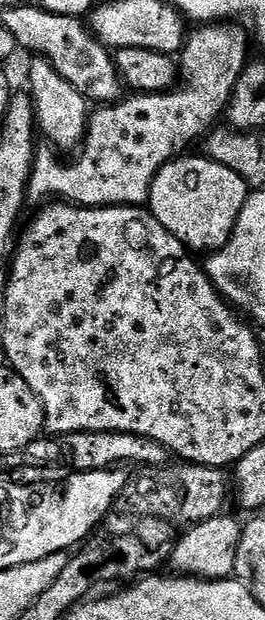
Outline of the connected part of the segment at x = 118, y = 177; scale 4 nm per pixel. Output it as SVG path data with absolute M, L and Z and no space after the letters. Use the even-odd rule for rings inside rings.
M211 22L206 26L199 26L199 28L190 33L186 44L183 46L181 53L181 72L185 77L187 76L187 84L180 83L178 86L171 89L170 92L145 92L142 94L131 94L126 98L120 98L114 104L105 104L96 107L90 113L89 123L87 125L87 135L85 143L82 145L79 157L76 158L72 164L66 164L63 160L58 160L56 149L51 146L47 148L40 147L35 153L35 165L31 171L31 177L27 183L27 204L33 206L42 206L48 202L54 201L56 198L62 198L66 203L78 204L81 208L106 208L108 206L143 206L150 201L151 187L153 186L153 178L157 178L157 174L161 170L161 166L165 166L168 160L174 160L180 154L186 153L187 148L194 140L202 141L216 127L217 121L215 119L222 117L227 111L227 104L231 101L233 90L237 86L237 80L241 78L241 74L246 70L249 63L249 55L247 56L247 36L249 40L249 32L242 28L242 23L239 22Z

